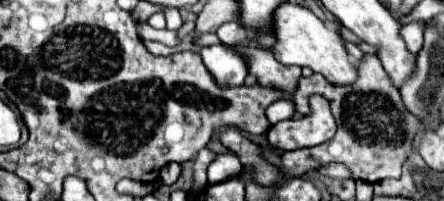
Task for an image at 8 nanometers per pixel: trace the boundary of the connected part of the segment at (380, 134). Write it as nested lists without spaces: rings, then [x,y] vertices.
[[[367,54],[359,64],[359,78],[351,86],[331,86],[321,74],[313,74],[309,78],[301,78],[295,92],[295,106],[301,114],[311,114],[309,98],[311,94],[319,94],[327,98],[331,104],[333,118],[337,120],[337,134],[333,140],[315,146],[286,151],[281,156],[280,171],[283,181],[293,176],[303,176],[319,164],[327,162],[343,162],[349,166],[355,180],[379,182],[383,178],[399,178],[401,164],[405,162],[415,132],[421,122],[403,108],[399,90],[391,84],[387,72],[383,70],[377,56]]]

